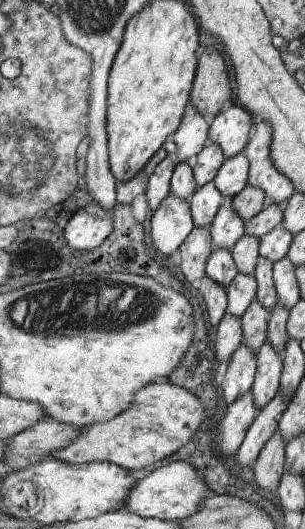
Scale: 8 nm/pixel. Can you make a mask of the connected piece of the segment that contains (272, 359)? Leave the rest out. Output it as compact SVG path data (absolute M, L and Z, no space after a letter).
M265 340L257 353L256 363L256 375L251 389L254 403L261 410L276 397L280 389L284 359Z

